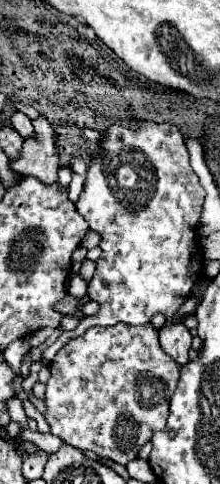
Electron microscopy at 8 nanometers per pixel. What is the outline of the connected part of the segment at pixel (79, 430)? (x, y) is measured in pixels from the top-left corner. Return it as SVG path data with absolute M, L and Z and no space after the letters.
M117 323L113 327L91 327L85 335L69 339L50 362L50 373L45 392L45 419L51 425L51 433L77 449L91 451L125 465L139 455L141 445L149 441L155 431L167 427L169 399L177 389L181 367L177 367L177 361L161 349L157 329L151 323Z

